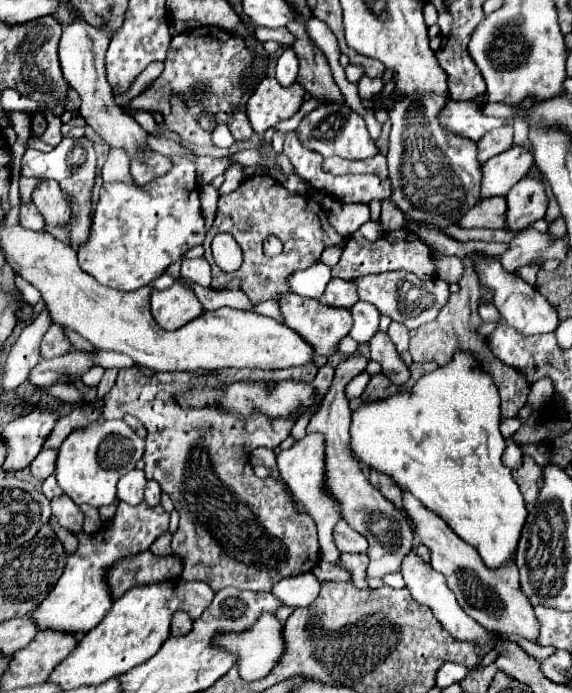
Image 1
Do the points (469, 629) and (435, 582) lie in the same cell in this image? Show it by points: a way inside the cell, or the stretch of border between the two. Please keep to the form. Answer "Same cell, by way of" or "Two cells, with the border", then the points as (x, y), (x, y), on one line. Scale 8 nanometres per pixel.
Same cell, by way of (446, 606)

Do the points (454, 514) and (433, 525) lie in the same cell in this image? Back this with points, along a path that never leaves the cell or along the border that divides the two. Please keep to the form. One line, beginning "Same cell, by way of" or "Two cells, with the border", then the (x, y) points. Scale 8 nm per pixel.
Two cells, with the border (403, 492), (410, 492), (411, 496), (416, 497), (426, 509), (441, 517), (460, 539), (463, 539), (468, 545), (478, 550), (483, 561)

